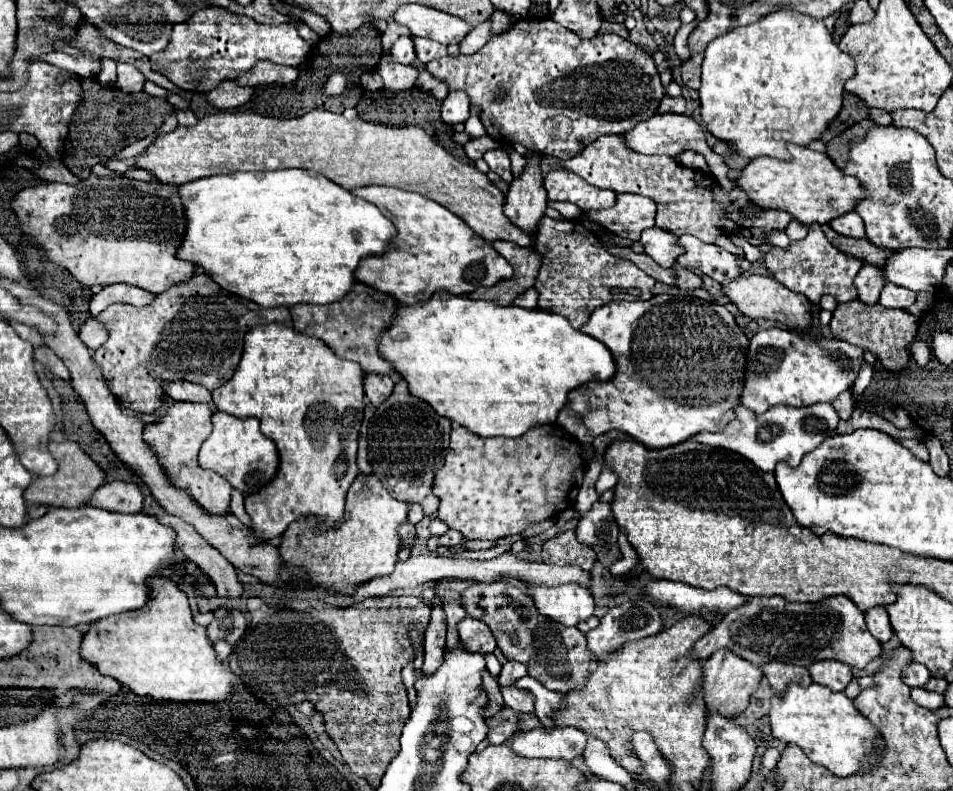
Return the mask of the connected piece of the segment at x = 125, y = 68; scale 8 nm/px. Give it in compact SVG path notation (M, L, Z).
M118 63L118 81L116 81L116 87L124 93L138 93L144 89L144 75L132 67L130 63Z

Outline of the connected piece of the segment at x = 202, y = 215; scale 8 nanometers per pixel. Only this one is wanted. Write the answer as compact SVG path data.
M282 169L282 171L260 171L260 173L230 173L230 175L218 175L218 177L206 177L200 181L190 181L178 187L180 199L184 205L184 215L186 215L186 235L182 239L182 245L176 251L178 259L196 263L206 275L210 275L222 289L244 297L248 301L254 301L262 307L290 307L296 303L312 303L312 305L326 305L334 303L336 299L342 299L354 285L354 271L360 259L368 255L380 255L388 247L390 239L396 235L396 229L388 217L384 217L376 205L368 203L366 199L354 197L350 191L342 189L340 185L332 183L324 175L308 169Z

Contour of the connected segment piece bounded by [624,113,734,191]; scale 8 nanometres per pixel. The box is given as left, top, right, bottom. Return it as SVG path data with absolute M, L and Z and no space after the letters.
M656 113L652 119L640 121L634 129L630 129L628 133L624 133L624 143L628 149L642 153L642 155L666 155L676 158L680 151L692 150L698 151L704 157L708 157L708 166L711 169L713 177L718 179L718 183L726 189L732 191L734 183L728 179L728 165L724 163L724 159L720 155L713 152L708 146L706 135L702 125L698 125L692 117L688 115L672 115L672 113Z

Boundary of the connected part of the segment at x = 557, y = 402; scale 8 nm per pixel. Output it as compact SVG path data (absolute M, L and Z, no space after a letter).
M448 291L434 293L424 303L400 305L392 325L378 339L378 351L406 379L412 395L430 403L438 415L460 423L480 437L520 437L532 427L554 423L572 389L592 379L608 381L616 373L608 347L574 329L556 313L528 311L516 305L504 307L494 301L474 301Z

